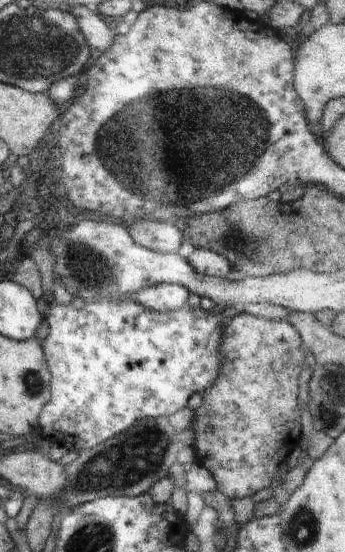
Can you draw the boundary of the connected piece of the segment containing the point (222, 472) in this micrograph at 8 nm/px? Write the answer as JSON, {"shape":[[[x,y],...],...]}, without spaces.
{"shape":[[[240,309],[238,315],[235,315],[225,323],[219,351],[221,351],[221,369],[219,369],[219,375],[217,375],[217,381],[211,385],[210,389],[203,391],[203,403],[194,410],[195,420],[191,429],[194,429],[195,440],[191,448],[195,455],[195,463],[211,473],[217,485],[216,489],[223,493],[225,497],[230,500],[237,499],[237,497],[252,497],[257,491],[269,487],[274,481],[278,480],[280,464],[303,441],[303,434],[301,433],[302,408],[299,405],[299,377],[307,366],[305,363],[307,347],[304,345],[303,339],[297,333],[297,330],[293,329],[293,326],[286,319],[268,320],[264,317],[249,315]]]}

